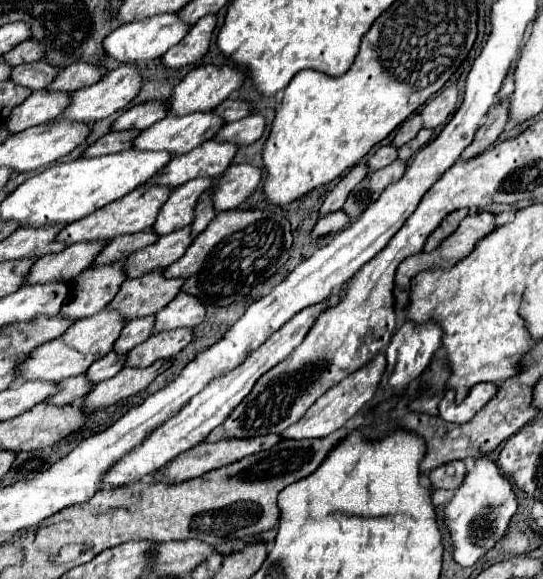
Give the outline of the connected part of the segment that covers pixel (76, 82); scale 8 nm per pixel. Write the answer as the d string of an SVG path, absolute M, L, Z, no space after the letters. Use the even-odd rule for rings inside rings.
M78 61L78 63L72 63L70 67L62 69L46 89L48 91L72 93L76 89L82 89L82 87L88 87L92 83L98 83L102 79L102 75L104 75L102 69L98 69L94 65L88 65L84 61Z

